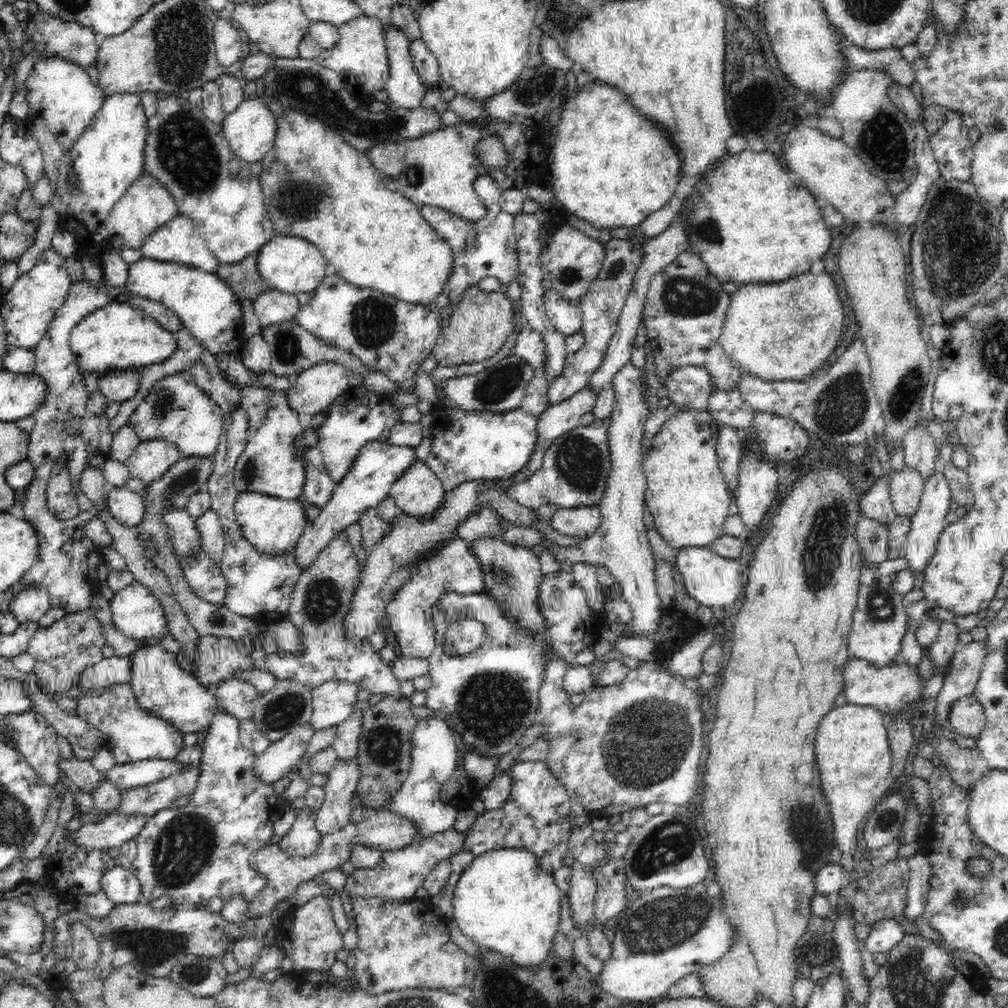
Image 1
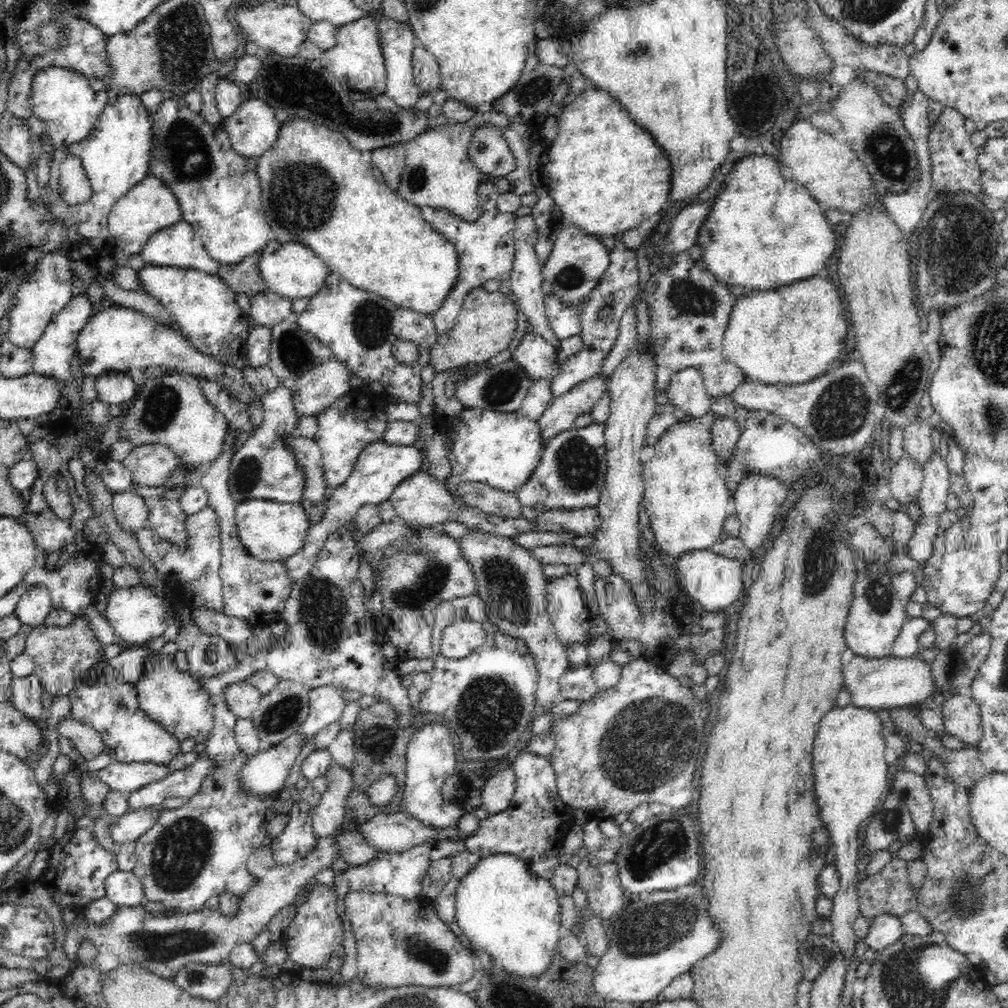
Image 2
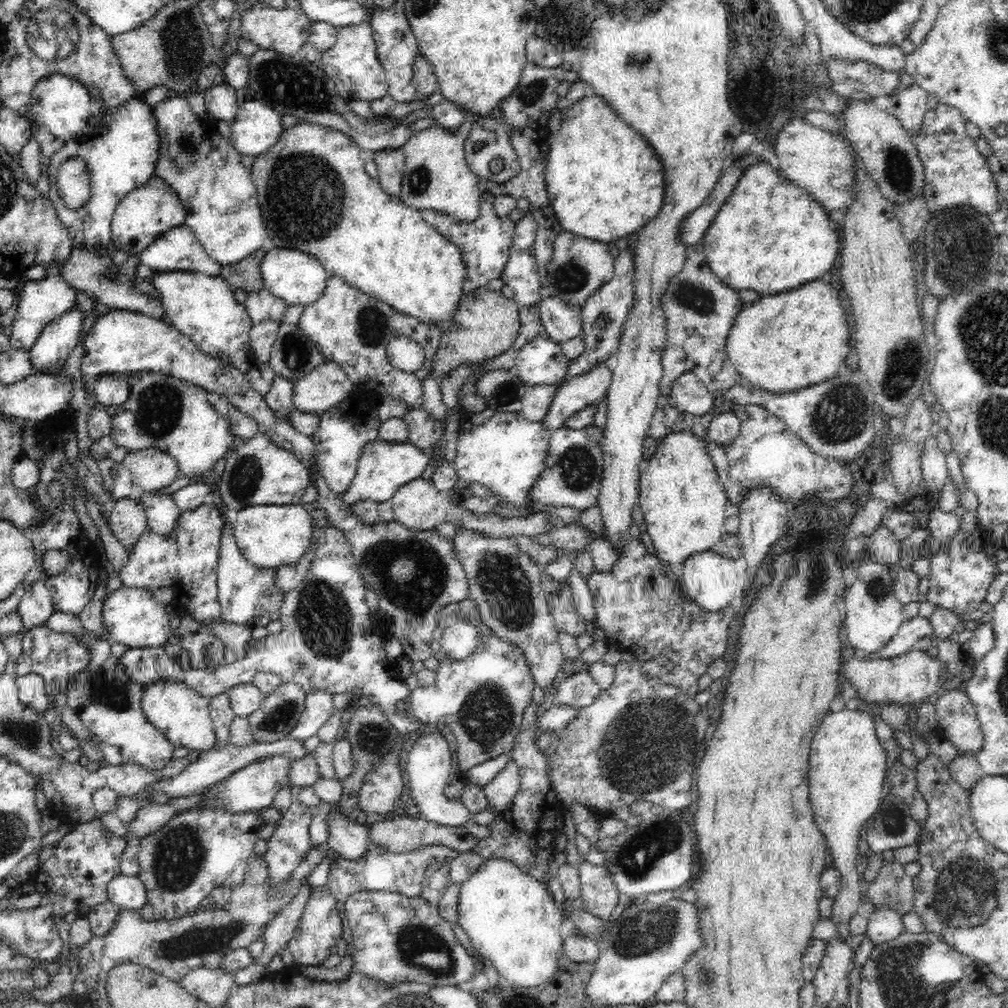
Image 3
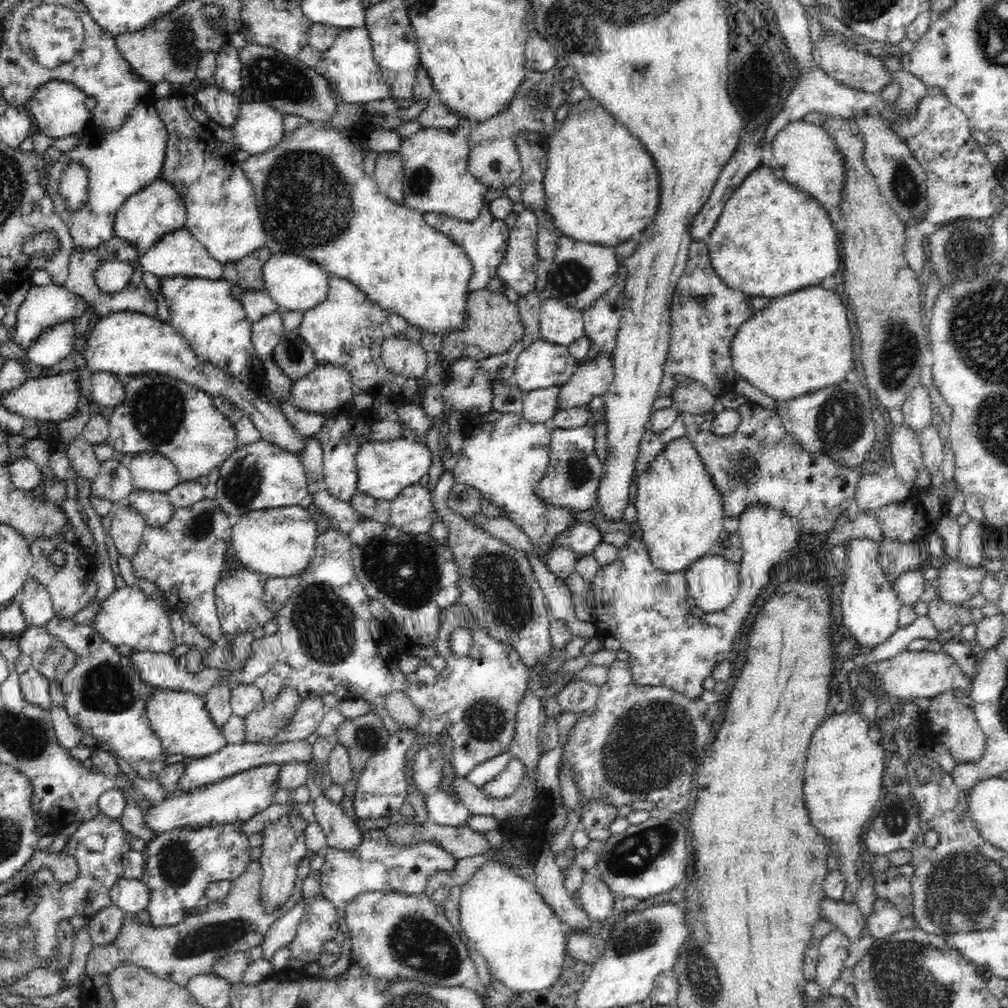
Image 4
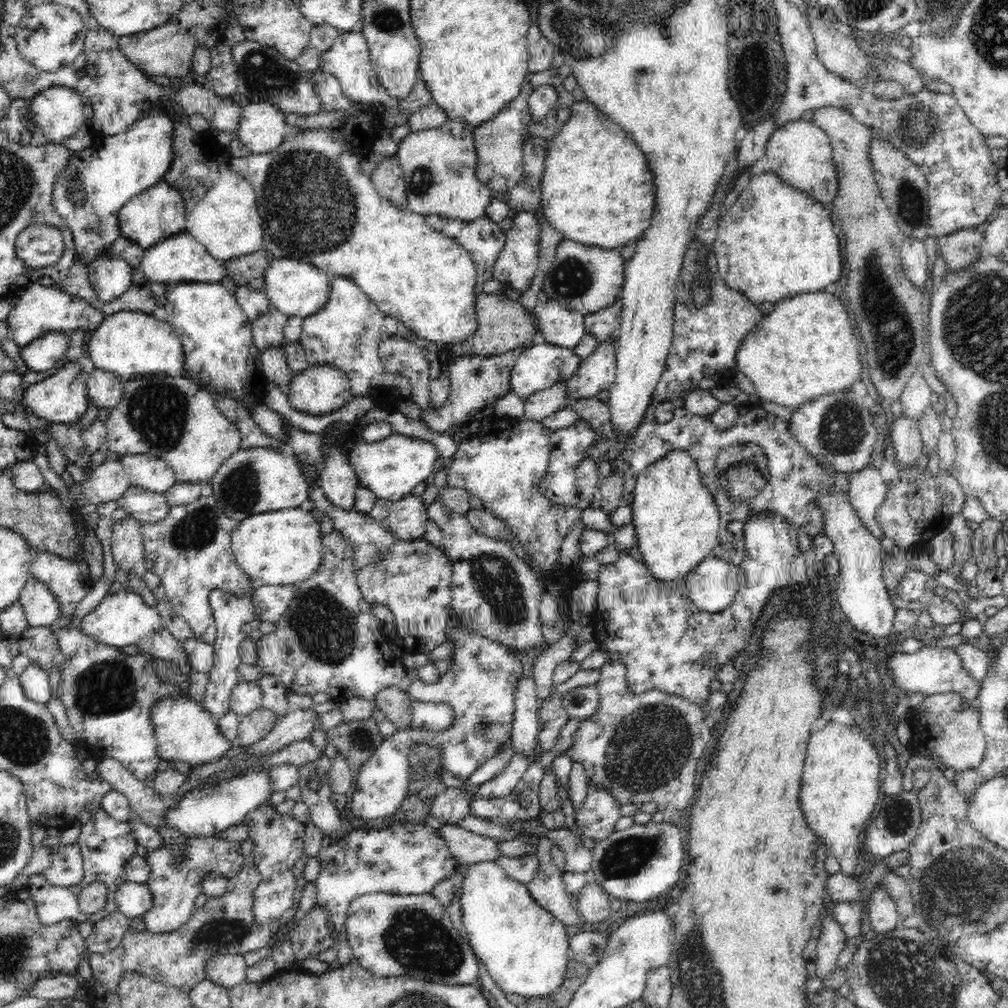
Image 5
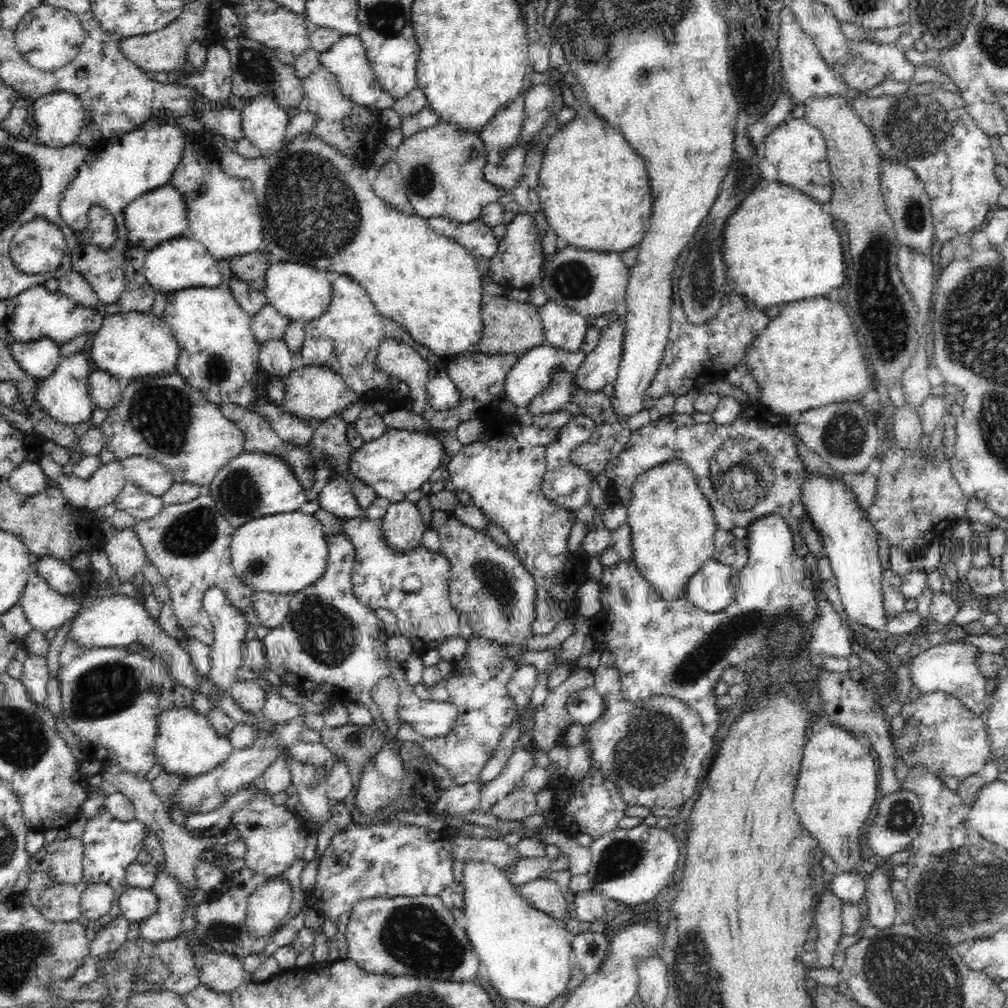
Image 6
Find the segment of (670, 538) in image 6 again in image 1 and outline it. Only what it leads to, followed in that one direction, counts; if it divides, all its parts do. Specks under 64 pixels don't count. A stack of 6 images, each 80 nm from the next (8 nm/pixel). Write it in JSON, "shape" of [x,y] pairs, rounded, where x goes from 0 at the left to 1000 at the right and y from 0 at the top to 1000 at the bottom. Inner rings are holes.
{"shape":[[[673,405],[671,408],[672,411],[661,417],[647,435],[645,446],[638,456],[638,467],[642,477],[640,502],[649,513],[649,524],[669,547],[683,543],[703,543],[719,530],[719,517],[728,507],[728,494],[716,475],[711,453],[712,421],[702,407],[687,408]]]}

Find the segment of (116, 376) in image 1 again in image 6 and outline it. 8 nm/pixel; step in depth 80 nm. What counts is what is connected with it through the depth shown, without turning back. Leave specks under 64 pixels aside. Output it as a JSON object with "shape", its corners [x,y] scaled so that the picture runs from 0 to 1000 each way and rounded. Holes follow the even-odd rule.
{"shape":[[[93,364],[86,374],[86,390],[93,405],[110,406],[119,399],[122,381],[108,369]]]}

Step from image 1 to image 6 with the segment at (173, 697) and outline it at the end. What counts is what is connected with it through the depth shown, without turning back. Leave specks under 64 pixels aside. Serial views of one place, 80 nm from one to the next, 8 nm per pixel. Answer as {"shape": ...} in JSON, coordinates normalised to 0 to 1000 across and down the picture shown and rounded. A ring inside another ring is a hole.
{"shape":[[[190,702],[171,703],[156,710],[158,728],[153,742],[156,758],[162,761],[161,765],[188,770],[188,772],[204,768],[224,756],[231,748],[226,731],[218,730],[208,721],[204,708],[194,708]]]}

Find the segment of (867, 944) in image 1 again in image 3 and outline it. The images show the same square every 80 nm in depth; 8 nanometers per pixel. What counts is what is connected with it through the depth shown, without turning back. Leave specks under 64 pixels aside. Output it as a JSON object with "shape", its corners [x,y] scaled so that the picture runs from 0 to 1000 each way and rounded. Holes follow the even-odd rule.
{"shape":[[[880,899],[869,901],[861,910],[862,916],[858,926],[867,938],[887,933],[897,924],[895,908]]]}

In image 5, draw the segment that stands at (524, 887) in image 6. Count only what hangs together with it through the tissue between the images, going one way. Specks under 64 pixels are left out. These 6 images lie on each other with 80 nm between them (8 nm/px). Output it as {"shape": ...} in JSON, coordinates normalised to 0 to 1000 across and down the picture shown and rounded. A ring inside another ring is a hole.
{"shape":[[[535,830],[535,838],[531,848],[534,850],[536,859],[530,871],[524,875],[523,880],[526,888],[532,892],[534,898],[544,902],[560,918],[574,919],[578,913],[567,897],[568,887],[562,883],[559,866],[548,854],[546,843],[550,835],[544,830]]]}

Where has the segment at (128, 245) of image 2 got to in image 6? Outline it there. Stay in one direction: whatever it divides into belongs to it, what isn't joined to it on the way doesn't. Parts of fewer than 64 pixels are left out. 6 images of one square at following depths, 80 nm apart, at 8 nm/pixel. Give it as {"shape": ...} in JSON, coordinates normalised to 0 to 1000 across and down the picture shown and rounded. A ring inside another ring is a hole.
{"shape":[[[164,183],[154,187],[144,193],[138,194],[125,204],[123,211],[123,222],[129,242],[147,248],[156,244],[161,239],[183,234],[190,237],[191,233],[187,224],[185,210],[185,199],[183,193],[174,185]]]}

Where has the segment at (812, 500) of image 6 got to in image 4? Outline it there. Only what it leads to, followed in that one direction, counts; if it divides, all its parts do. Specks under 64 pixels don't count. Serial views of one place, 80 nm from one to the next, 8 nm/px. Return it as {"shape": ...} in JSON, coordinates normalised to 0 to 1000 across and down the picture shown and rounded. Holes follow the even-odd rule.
{"shape":[[[853,534],[835,540],[840,544],[840,559],[836,565],[838,575],[833,591],[837,622],[853,641],[867,643],[883,633],[892,623],[893,596],[871,557],[871,539]]]}

